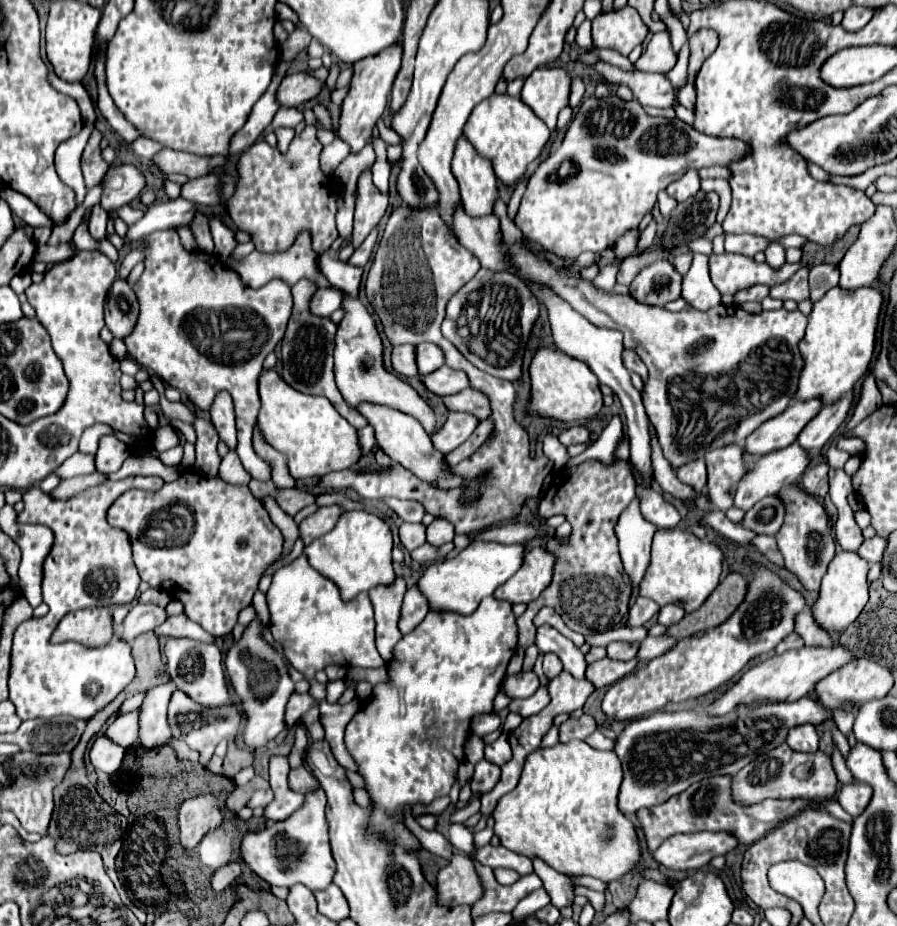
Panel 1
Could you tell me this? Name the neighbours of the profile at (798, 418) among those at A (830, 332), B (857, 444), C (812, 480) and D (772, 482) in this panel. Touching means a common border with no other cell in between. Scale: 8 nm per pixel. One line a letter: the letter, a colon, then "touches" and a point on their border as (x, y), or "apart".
A: touches (811, 399)
B: apart
C: apart
D: touches (776, 450)

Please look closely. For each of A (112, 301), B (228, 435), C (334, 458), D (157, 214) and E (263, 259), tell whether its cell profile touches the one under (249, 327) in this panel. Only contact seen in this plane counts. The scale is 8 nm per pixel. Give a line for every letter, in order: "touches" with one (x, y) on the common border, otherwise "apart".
A: touches (138, 313)
B: touches (233, 409)
C: touches (259, 397)
D: touches (156, 231)
E: touches (250, 286)

